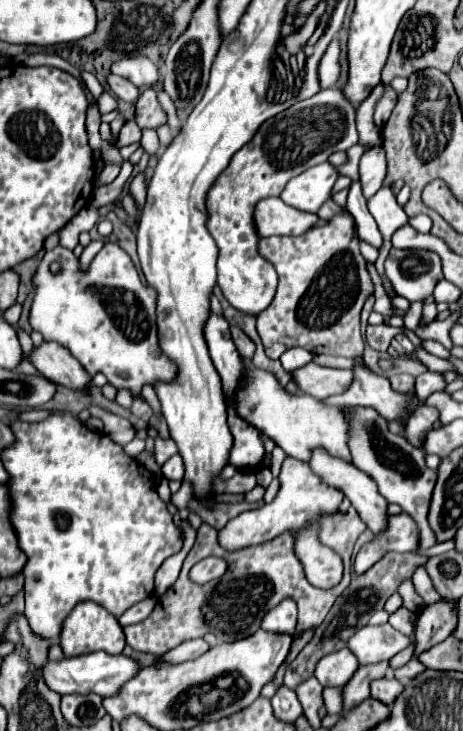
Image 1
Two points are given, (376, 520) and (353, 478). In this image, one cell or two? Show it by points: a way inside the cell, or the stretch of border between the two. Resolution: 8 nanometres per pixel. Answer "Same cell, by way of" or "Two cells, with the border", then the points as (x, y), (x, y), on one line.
Same cell, by way of (359, 500)

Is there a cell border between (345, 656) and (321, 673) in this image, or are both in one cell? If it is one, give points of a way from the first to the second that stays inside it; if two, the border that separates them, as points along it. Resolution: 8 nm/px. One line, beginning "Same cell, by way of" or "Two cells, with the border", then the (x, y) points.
Same cell, by way of (332, 661)

